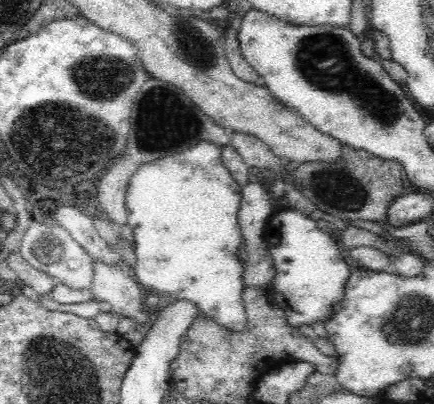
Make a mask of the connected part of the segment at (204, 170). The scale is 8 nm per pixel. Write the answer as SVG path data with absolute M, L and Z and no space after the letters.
M200 141L185 153L169 155L141 165L131 175L125 207L127 223L133 228L135 265L133 277L146 291L151 287L159 295L185 300L197 305L200 315L211 316L213 322L226 331L239 333L245 329L246 313L242 300L245 289L242 279L244 263L237 259L241 247L241 229L237 219L242 199L242 188L233 180L228 167L220 161L221 147L210 141Z

